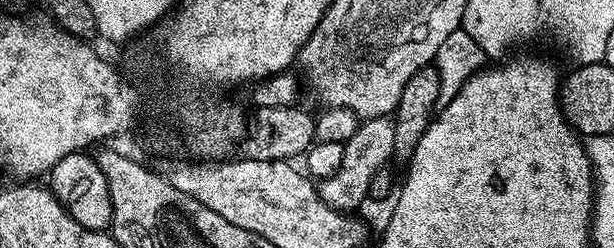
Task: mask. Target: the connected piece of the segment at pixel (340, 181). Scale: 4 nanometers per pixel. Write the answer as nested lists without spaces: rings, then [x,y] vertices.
[[[392,118],[364,120],[344,145],[343,161],[339,165],[339,169],[335,169],[335,173],[320,180],[317,192],[319,197],[323,201],[327,201],[327,205],[331,205],[336,211],[353,213],[358,210],[356,207],[361,202],[369,199],[371,177],[375,177],[375,173],[379,173],[379,169],[393,159],[395,129]]]

